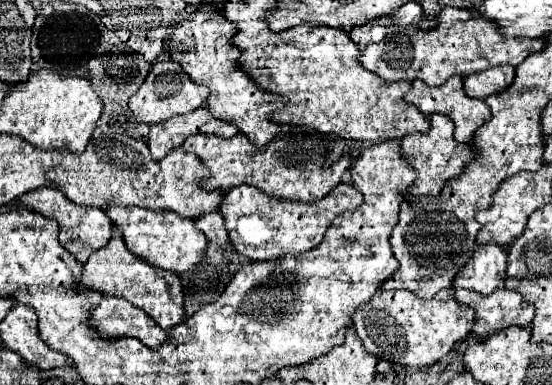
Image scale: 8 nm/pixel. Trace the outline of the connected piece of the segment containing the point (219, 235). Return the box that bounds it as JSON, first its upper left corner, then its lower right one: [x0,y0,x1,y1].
[196,211,230,245]

